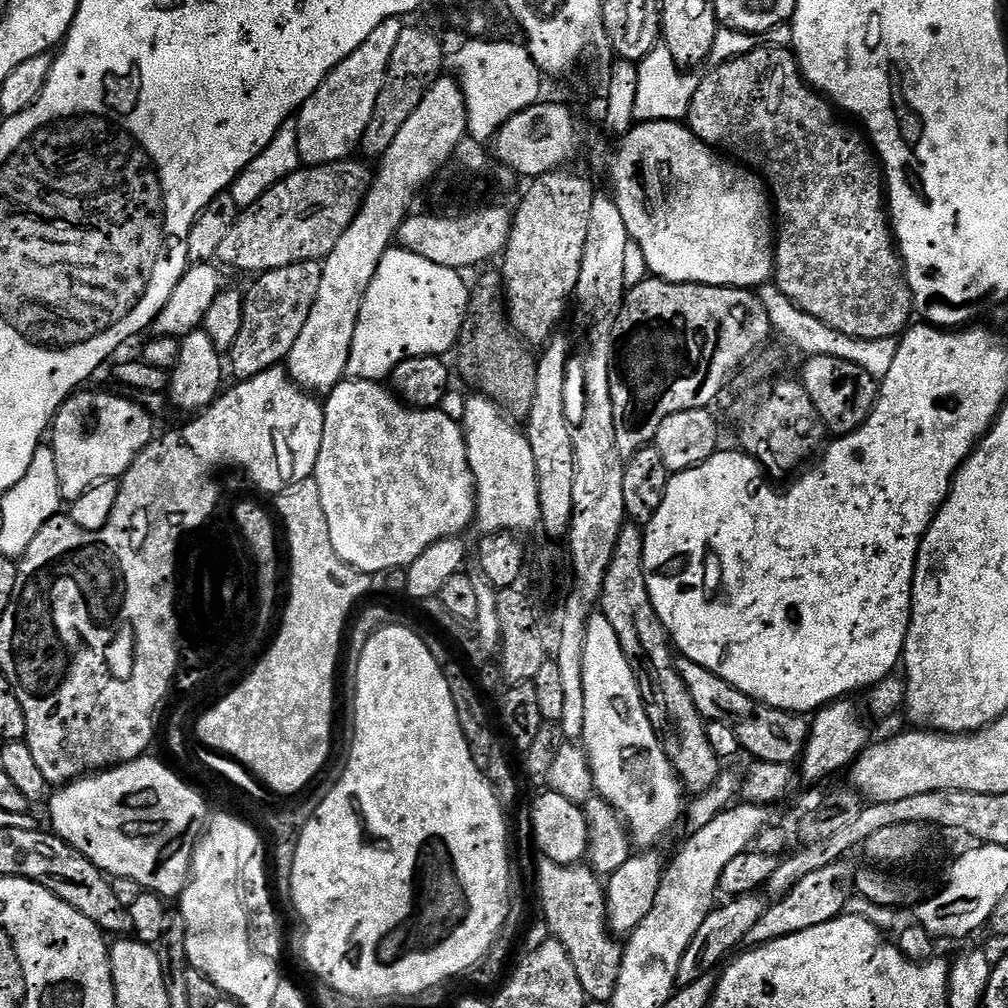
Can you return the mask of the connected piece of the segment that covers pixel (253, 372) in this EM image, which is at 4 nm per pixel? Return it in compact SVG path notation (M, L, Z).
M318 260L294 262L290 266L282 266L278 270L261 272L255 277L252 289L244 292L244 309L242 310L242 330L234 341L230 353L230 372L236 375L237 381L249 380L271 368L281 367L287 361L290 350L294 350L294 342L306 326L306 318L310 318L310 310L314 310L314 301L318 298L318 290L322 287L323 263Z

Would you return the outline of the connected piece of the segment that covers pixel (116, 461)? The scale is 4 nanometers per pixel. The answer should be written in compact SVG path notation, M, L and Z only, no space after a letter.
M80 390L69 396L50 425L50 447L54 450L54 458L58 462L58 486L61 497L68 502L77 500L85 490L101 484L103 480L116 480L123 476L134 458L138 458L141 450L154 438L154 417L142 406L112 392L84 391L88 390Z

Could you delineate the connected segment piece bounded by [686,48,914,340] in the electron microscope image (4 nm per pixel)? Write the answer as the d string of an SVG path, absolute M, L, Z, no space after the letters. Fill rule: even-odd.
M756 48L750 54L742 54L733 60L726 60L723 64L715 65L711 70L713 72L708 77L705 75L701 79L698 90L690 102L686 124L703 144L708 144L711 148L743 162L751 171L762 177L770 193L770 200L774 205L774 220L778 225L774 232L776 238L774 283L776 287L782 290L782 294L786 294L786 298L790 298L790 302L806 310L806 314L814 314L818 322L826 322L826 326L842 334L863 340L899 337L909 327L908 319L914 316L914 301L912 292L908 289L908 278L904 275L904 261L900 258L896 247L896 237L892 234L884 169L867 135L859 127L851 123L843 124L839 120L841 117L837 109L804 79L804 75L800 72L799 62L787 48Z

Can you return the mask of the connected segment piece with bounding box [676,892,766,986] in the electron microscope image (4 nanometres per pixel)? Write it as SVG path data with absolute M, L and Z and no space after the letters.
M756 892L745 896L733 896L723 902L724 905L721 903L719 906L713 907L706 922L702 922L702 926L698 926L698 934L694 934L694 942L690 942L690 946L686 946L686 954L682 954L682 962L678 965L677 985L683 986L690 982L698 982L698 978L719 969L744 944L746 934L750 934L750 929L758 923L758 918L762 918L766 907L766 900L763 900Z

